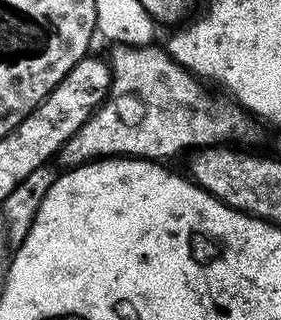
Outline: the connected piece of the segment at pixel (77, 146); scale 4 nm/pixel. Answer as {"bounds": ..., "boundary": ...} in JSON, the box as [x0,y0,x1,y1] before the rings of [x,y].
{"bounds":[57,44,259,167],"boundary":[[[158,44],[115,45],[112,50],[114,51],[110,56],[108,55],[111,84],[106,101],[94,111],[89,120],[67,140],[57,153],[57,161],[62,161],[63,167],[84,166],[87,162],[115,156],[170,160],[166,158],[180,153],[181,150],[189,151],[191,148],[234,144],[236,143],[234,141],[250,142],[257,136],[259,123],[252,120],[247,111],[243,110],[237,102],[227,100],[225,97],[218,98],[214,102],[213,96],[202,87],[205,85],[189,70],[185,70],[177,57],[169,58]]]}

